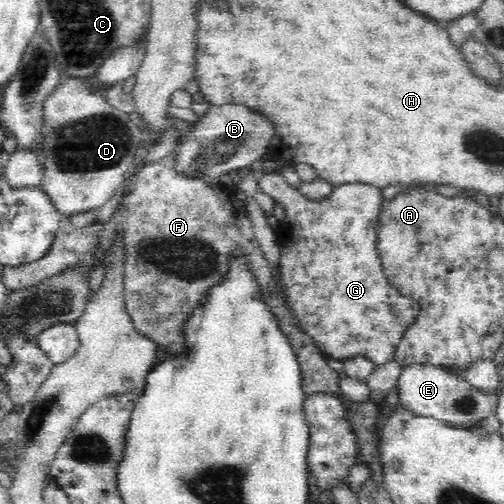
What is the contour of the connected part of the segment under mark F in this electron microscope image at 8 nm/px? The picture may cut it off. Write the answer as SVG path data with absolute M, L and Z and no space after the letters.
M177 149L172 150L169 154L164 156L159 161L150 163L149 166L142 166L140 172L136 175L136 178L132 180L132 186L130 191L125 195L124 199L118 206L115 208L115 211L111 214L107 221L101 221L99 219L95 219L92 224L83 228L68 228L66 232L64 230L57 230L57 235L55 236L54 242L51 244L50 250L37 261L32 261L32 264L24 264L22 266L18 266L18 268L11 268L10 266L4 267L4 276L3 284L6 287L10 288L10 290L16 289L26 289L30 287L34 287L34 284L39 284L42 279L50 276L56 276L56 274L60 274L60 272L64 272L64 270L70 270L70 268L76 268L76 266L85 266L89 272L92 272L92 268L95 266L95 262L104 262L104 269L110 268L111 259L111 250L117 245L118 241L122 241L124 243L124 304L126 305L126 311L130 317L132 317L132 324L134 325L134 329L140 333L140 335L144 335L148 337L148 339L153 340L158 348L162 348L162 350L166 350L171 355L180 355L186 349L185 340L182 339L182 330L181 324L185 323L186 316L198 306L198 302L202 302L204 298L206 298L206 294L208 294L208 288L212 288L214 284L218 284L222 278L224 278L224 274L229 270L229 259L234 252L241 252L241 254L245 254L245 258L248 259L248 263L250 263L250 271L255 274L259 285L261 286L261 295L262 298L271 308L273 308L274 319L278 321L279 326L281 326L281 330L283 330L283 334L289 338L289 342L291 346L293 346L293 351L297 354L297 362L299 363L299 368L301 368L301 387L303 388L303 392L306 395L316 394L318 392L330 392L334 394L339 394L339 396L343 396L343 392L339 387L339 372L336 372L328 365L328 358L325 354L315 345L313 340L306 333L300 333L296 327L294 327L294 323L292 323L292 316L290 315L290 311L286 310L286 301L284 301L284 297L282 297L282 293L280 293L280 289L278 289L278 284L272 278L272 272L270 270L270 266L268 266L268 262L266 262L266 258L264 257L264 253L260 248L260 244L258 240L256 240L256 236L254 236L254 232L252 231L252 226L250 226L250 220L248 220L248 211L244 208L244 228L238 228L238 214L236 214L236 204L232 204L234 200L236 200L236 192L228 186L224 184L211 184L204 182L202 179L192 179L186 172L180 172L179 170L175 170L175 164L177 163Z

